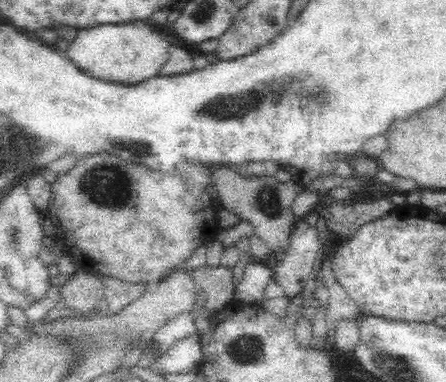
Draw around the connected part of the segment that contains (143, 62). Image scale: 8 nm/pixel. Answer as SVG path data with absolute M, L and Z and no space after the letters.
M101 25L89 27L75 33L75 38L67 45L63 55L80 73L119 87L141 87L143 83L158 76L159 70L168 58L169 37L145 25Z

